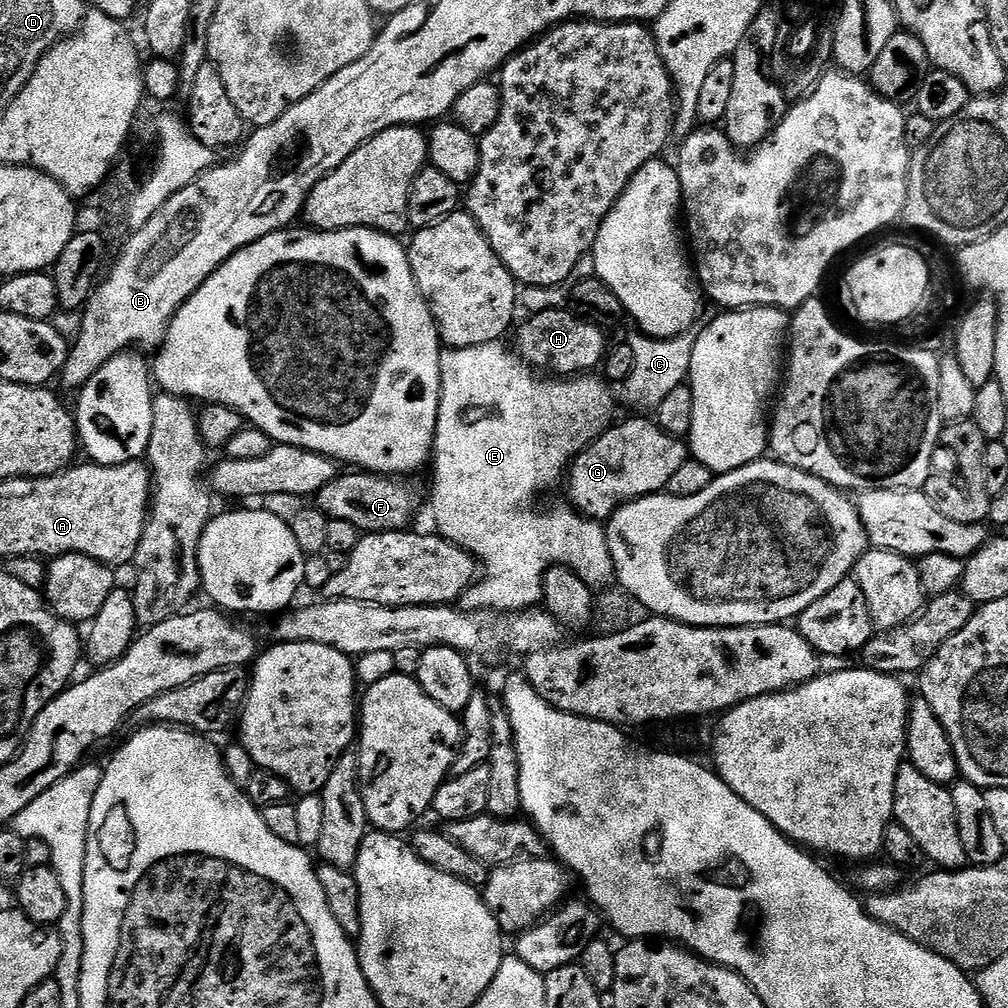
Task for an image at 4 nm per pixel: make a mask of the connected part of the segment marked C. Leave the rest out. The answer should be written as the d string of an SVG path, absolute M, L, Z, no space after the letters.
M689 330L669 339L654 339L641 332L627 337L626 343L634 352L634 368L624 381L624 396L627 402L638 408L655 410L670 391L685 383L692 369L693 350L696 345L697 333Z

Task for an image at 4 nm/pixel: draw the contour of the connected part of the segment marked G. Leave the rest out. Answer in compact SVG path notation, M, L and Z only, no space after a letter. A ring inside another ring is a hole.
M655 419L613 423L572 459L566 473L567 503L590 520L607 522L623 504L663 493L670 477L688 459L689 445L679 436L666 434L666 430L656 425Z

